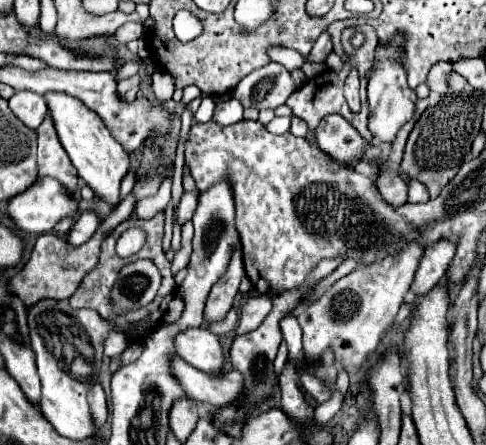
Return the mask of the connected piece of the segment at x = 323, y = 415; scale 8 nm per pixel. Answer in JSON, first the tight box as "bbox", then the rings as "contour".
{"bbox":[315,390,343,424],"contour":[[[335,390],[333,396],[331,396],[331,400],[323,402],[321,406],[317,406],[317,410],[315,410],[315,420],[317,420],[319,424],[327,424],[327,422],[341,410],[341,404],[343,404],[343,394],[341,394],[339,390]]]}

